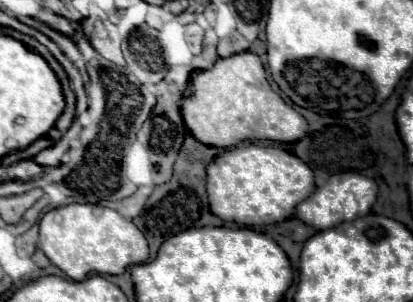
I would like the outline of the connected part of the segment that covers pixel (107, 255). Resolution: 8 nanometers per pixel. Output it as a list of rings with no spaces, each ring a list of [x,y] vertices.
[[[68,204],[50,210],[40,220],[40,248],[68,278],[84,280],[90,274],[122,274],[128,266],[148,260],[148,242],[136,224],[112,208]]]

